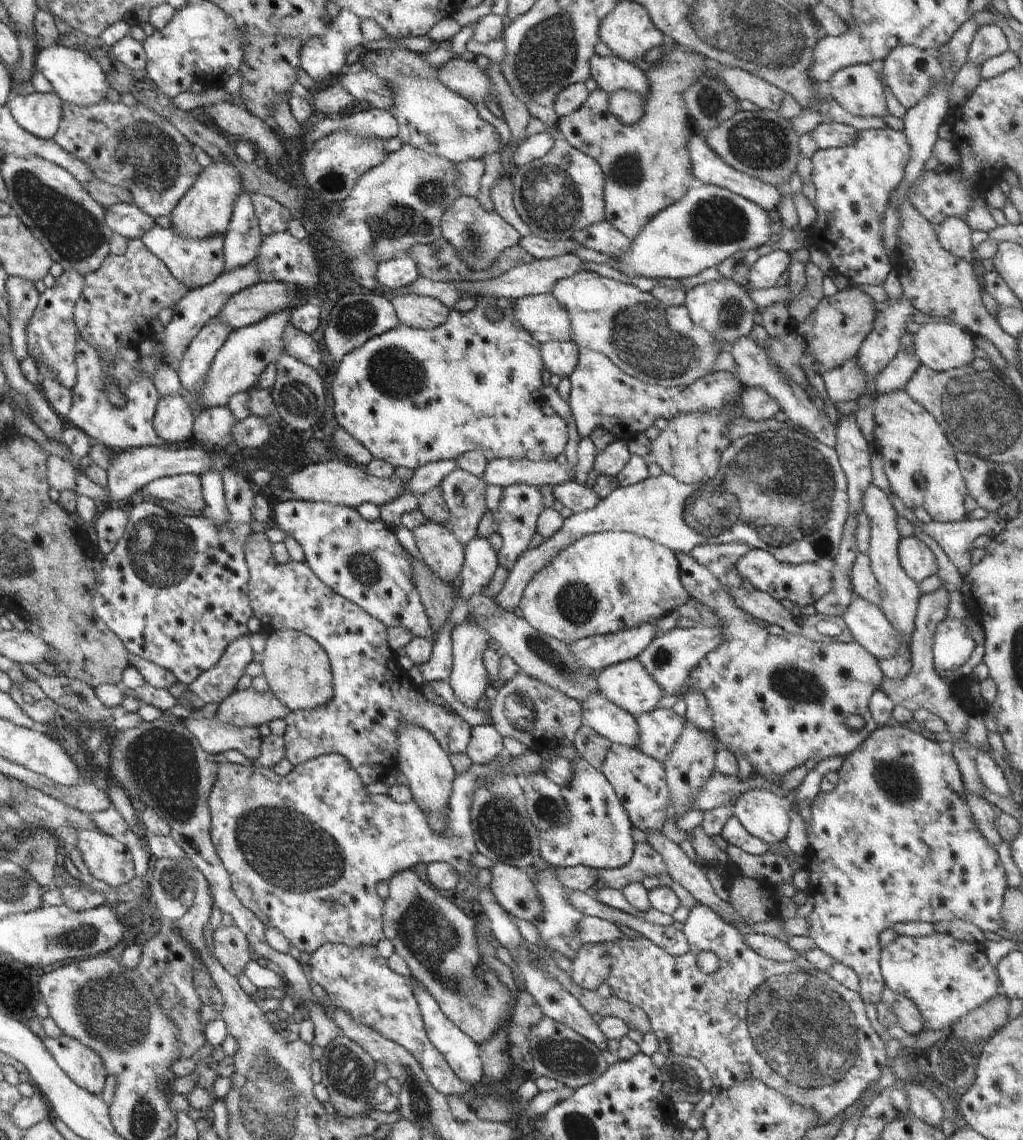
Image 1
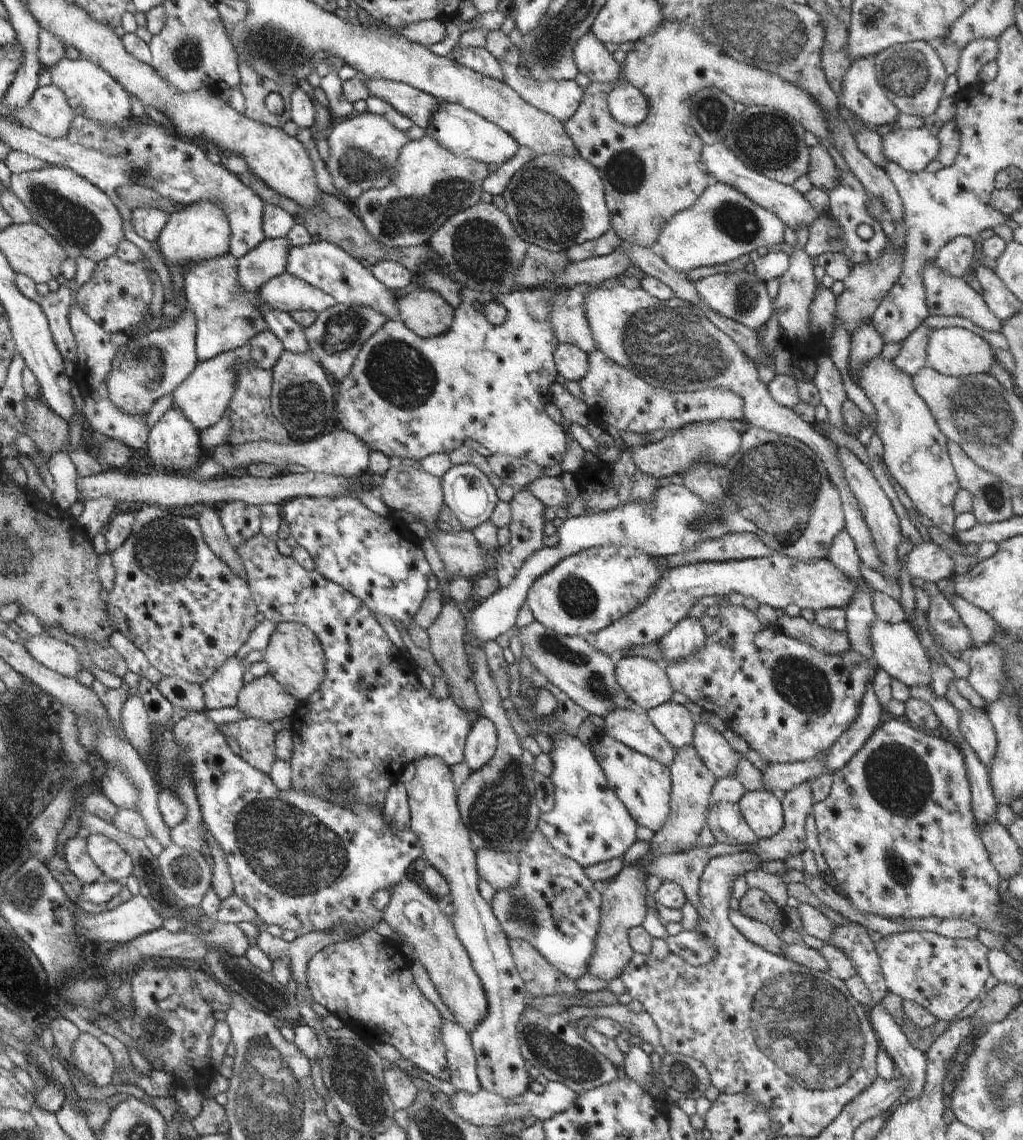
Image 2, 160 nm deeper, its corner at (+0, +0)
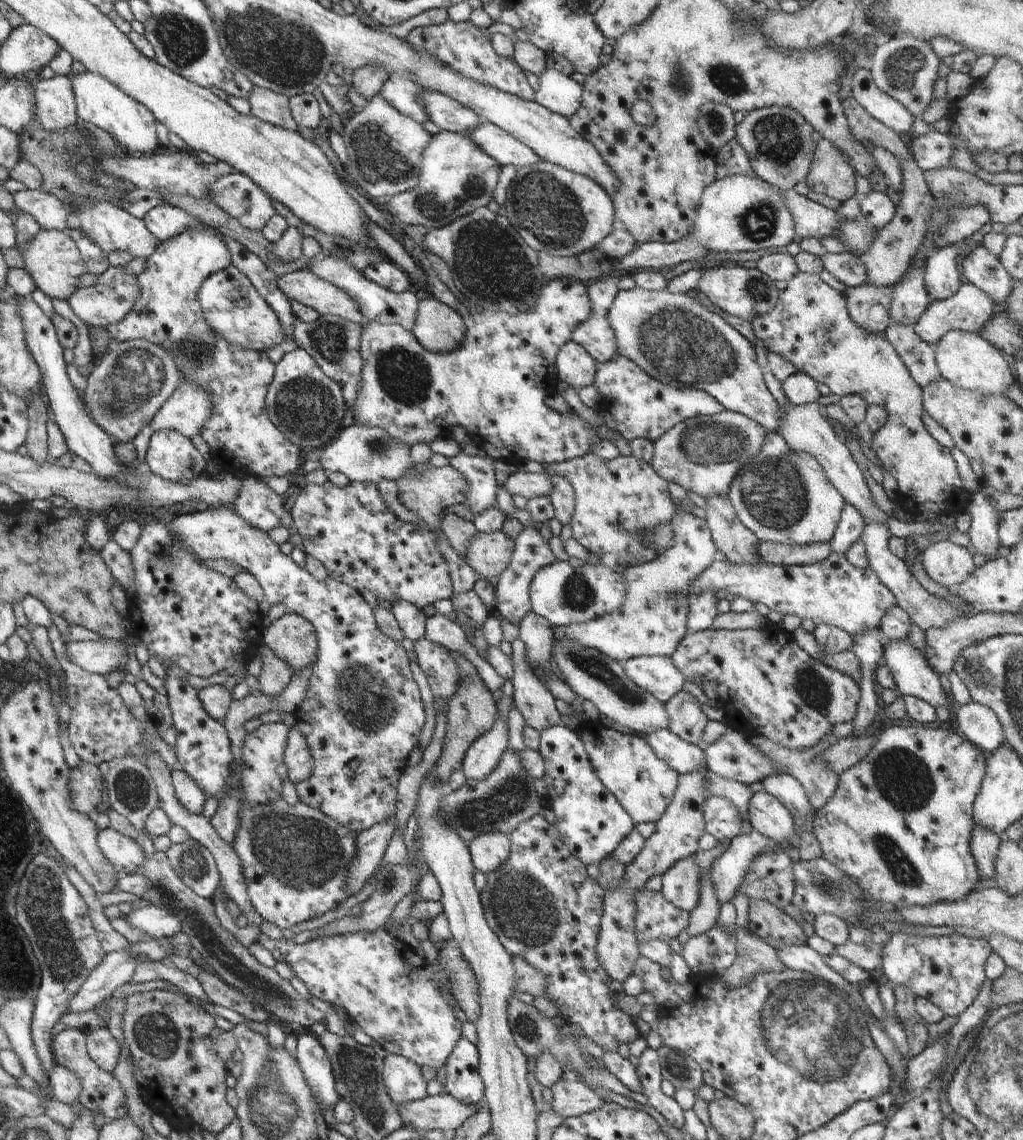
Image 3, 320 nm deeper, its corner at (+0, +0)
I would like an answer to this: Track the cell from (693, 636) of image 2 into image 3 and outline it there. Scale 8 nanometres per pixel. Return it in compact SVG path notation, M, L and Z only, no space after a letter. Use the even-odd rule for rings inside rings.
M704 591L689 596L689 617L687 632L708 631L713 625L718 612L719 599L714 591Z

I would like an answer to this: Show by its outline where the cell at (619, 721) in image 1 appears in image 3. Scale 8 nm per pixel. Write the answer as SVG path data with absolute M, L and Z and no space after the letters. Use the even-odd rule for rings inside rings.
M657 730L640 735L666 764L677 773L695 773L708 770L703 750L694 743L683 741L668 730Z

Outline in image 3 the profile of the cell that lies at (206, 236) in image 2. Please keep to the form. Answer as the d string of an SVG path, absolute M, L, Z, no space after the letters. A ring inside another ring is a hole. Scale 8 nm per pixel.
M207 226L206 231L189 229L174 238L161 241L154 254L145 260L144 270L135 276L139 299L120 322L104 328L116 343L144 339L161 346L172 355L184 380L209 392L213 409L199 434L200 438L210 446L212 460L222 462L222 471L236 475L284 476L286 478L294 474L303 463L300 460L300 447L291 443L274 426L274 423L270 422L267 413L265 396L274 378L275 363L264 351L242 348L228 342L222 335L216 334L206 322L199 303L198 291L202 282L211 274L220 272L230 265L232 265L230 251L214 228Z

